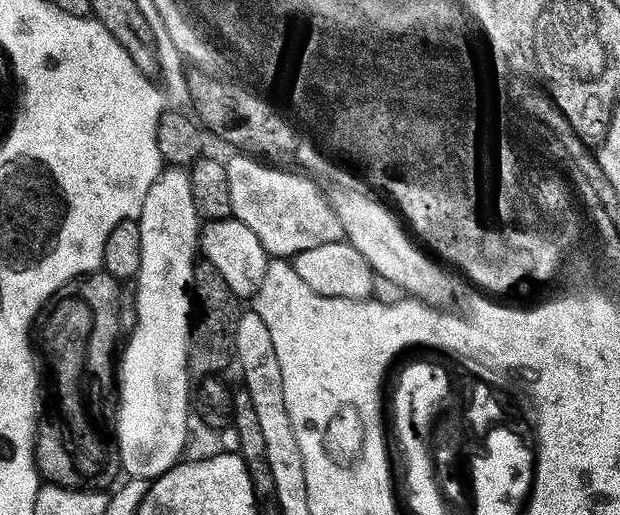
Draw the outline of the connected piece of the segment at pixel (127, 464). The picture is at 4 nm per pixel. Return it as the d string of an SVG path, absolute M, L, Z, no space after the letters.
M182 168L163 169L152 188L148 188L148 196L144 196L136 221L140 228L140 268L136 275L138 291L134 294L138 323L130 339L127 342L125 339L116 366L116 441L122 470L131 478L153 480L171 470L183 457L186 425L190 418L192 422L192 378L186 364L186 346L190 343L192 325L192 287L194 264L200 250L200 219L189 173Z

